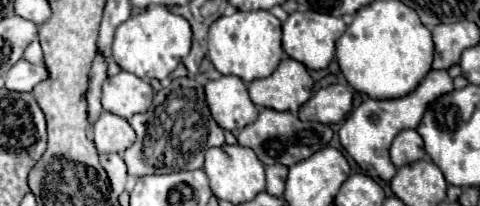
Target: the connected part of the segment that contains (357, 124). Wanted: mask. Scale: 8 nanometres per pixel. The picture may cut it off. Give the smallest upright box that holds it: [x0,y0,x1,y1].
[340,70,452,180]

